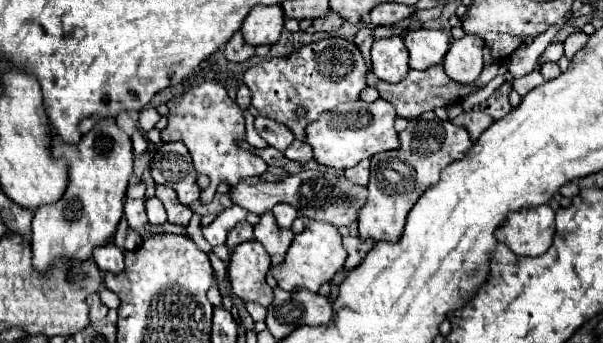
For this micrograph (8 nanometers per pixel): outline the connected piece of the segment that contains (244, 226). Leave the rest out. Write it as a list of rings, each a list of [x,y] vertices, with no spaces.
[[[241,222],[237,224],[231,232],[229,232],[226,240],[226,246],[229,248],[234,248],[235,246],[247,242],[247,240],[253,240],[253,226],[249,222]]]

